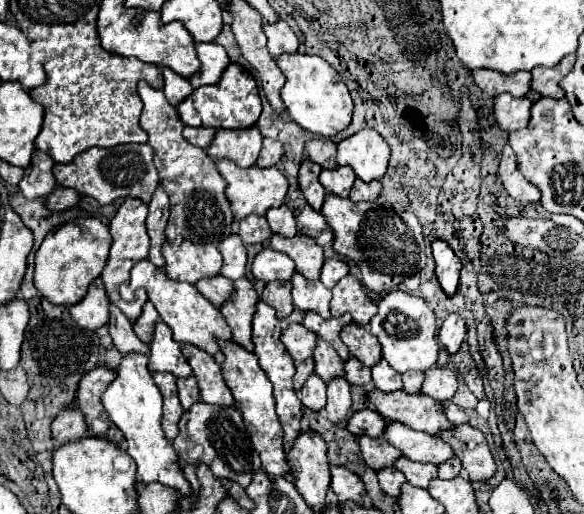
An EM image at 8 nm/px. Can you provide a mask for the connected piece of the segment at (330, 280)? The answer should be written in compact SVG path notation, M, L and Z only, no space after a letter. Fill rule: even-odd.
M333 258L333 260L325 260L323 268L321 268L321 276L319 280L327 286L327 288L333 288L343 276L349 274L349 266L339 260L339 258Z

